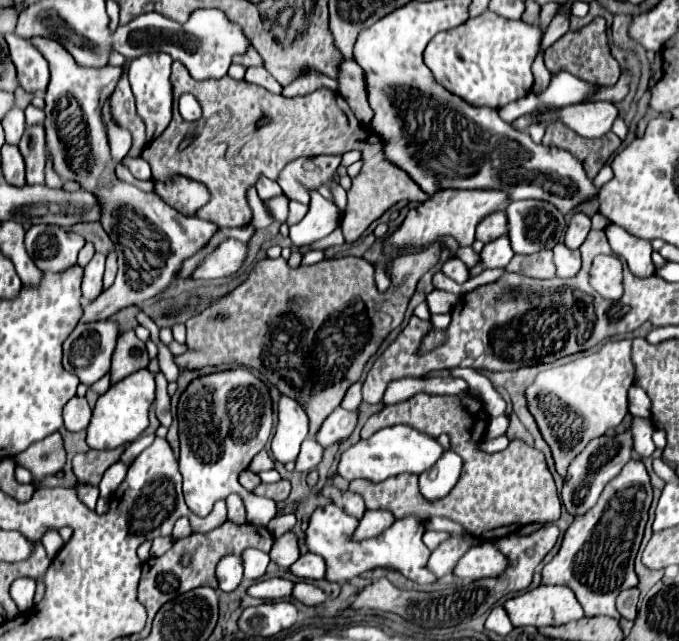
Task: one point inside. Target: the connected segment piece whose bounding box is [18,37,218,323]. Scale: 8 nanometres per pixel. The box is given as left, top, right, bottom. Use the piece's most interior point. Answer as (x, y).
(152, 241)

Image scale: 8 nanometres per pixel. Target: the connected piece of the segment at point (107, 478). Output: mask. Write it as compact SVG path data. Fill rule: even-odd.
M116 461L114 465L110 465L110 467L106 469L106 473L104 473L100 485L98 485L100 497L104 497L104 499L110 497L110 493L116 491L116 487L120 485L120 479L124 479L126 471L128 471L128 465L124 465L122 461Z

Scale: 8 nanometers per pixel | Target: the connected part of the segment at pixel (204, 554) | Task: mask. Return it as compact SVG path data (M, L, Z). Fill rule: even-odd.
M230 521L222 523L220 527L216 527L214 531L206 533L206 535L192 533L186 539L176 539L170 551L166 551L160 557L150 557L148 561L142 563L142 579L140 579L140 585L138 585L138 599L148 611L148 623L146 625L152 623L158 607L162 607L172 597L186 593L190 589L196 589L200 585L218 589L214 569L216 569L216 565L222 557L226 557L230 553L242 553L246 547L256 547L264 553L268 553L270 547L272 547L272 541L274 541L274 535L264 527L256 527L256 525L250 525L250 523L236 525L236 523L230 523ZM184 555L190 555L190 565L182 565Z

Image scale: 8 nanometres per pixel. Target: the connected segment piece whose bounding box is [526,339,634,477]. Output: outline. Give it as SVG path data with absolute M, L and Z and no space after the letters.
M628 339L608 341L600 351L587 352L556 360L552 368L540 372L526 389L530 413L534 415L544 441L550 445L556 469L562 477L566 475L566 465L584 449L584 443L588 443L592 435L604 435L624 419L628 389L634 381Z

